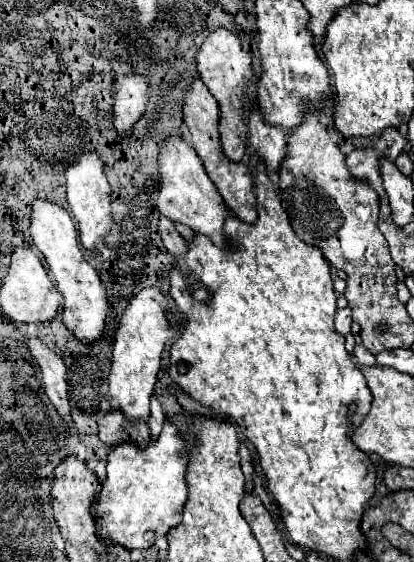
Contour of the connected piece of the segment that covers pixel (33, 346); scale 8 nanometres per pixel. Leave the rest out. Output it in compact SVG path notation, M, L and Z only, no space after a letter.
M29 336L25 340L25 346L29 354L37 360L41 374L43 374L43 384L49 400L57 408L57 412L69 420L71 418L71 408L69 408L69 398L67 398L67 380L65 380L65 364L63 360L49 350L37 336Z

